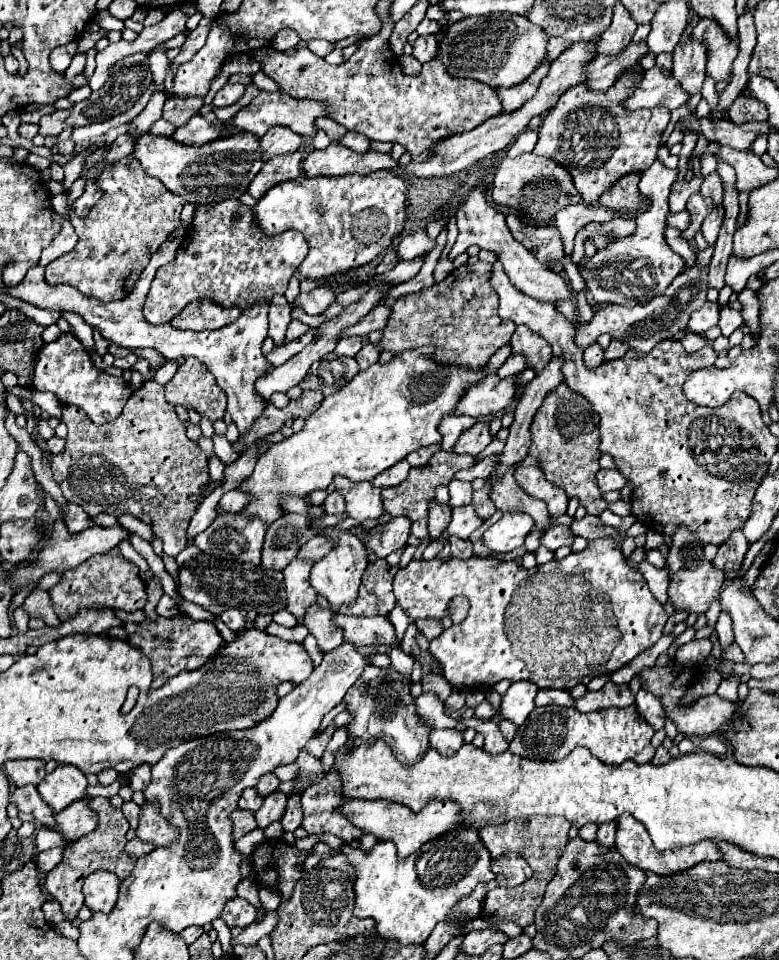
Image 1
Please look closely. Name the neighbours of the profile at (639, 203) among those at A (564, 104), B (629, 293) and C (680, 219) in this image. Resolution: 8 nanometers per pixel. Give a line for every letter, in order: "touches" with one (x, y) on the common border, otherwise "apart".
A: touches (617, 183)
B: touches (643, 195)
C: apart

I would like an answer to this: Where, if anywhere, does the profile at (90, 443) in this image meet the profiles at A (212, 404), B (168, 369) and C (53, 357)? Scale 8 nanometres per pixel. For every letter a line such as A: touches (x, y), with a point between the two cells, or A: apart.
A: touches (166, 398)
B: touches (158, 382)
C: touches (94, 422)

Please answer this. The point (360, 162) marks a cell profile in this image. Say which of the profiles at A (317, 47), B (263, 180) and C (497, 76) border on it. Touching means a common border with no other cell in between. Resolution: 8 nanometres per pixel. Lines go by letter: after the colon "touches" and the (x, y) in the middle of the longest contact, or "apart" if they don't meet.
A: apart
B: touches (302, 164)
C: apart

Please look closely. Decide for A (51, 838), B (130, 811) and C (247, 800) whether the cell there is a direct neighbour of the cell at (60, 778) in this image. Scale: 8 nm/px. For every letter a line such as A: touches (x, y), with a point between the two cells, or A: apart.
A: apart
B: apart
C: apart

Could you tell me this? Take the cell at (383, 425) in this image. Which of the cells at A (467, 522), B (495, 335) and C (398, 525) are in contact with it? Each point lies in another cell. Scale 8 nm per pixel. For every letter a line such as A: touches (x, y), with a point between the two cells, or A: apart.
A: apart
B: touches (437, 363)
C: apart

